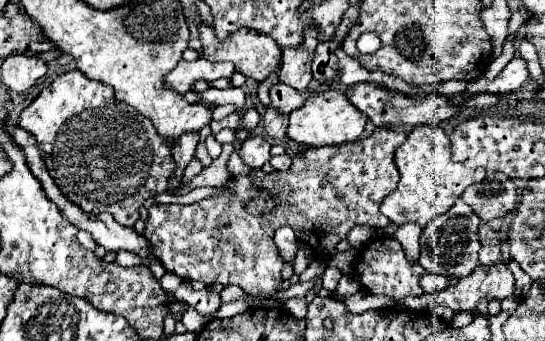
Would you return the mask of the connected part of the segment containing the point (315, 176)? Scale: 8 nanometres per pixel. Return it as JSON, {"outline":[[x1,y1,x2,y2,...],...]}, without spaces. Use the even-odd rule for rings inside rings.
{"outline":[[376,129,368,139,364,141,354,141,354,143,348,143,348,145,326,145,326,147,308,147,306,151,302,151,300,155,294,157,294,163,288,171,274,171,274,173,264,173,262,169,260,171,254,171,252,177,244,177,244,175,238,175,238,177,232,177,226,187,230,187,234,191,234,195,228,199,228,197,214,197,214,199,204,199,204,201,198,201,198,203,192,203,192,205,152,205,148,209,148,221,146,221,146,231,144,235,148,235,148,241,152,243,152,251,156,251,156,257,162,261,162,265,172,271,174,275,186,279,186,281,202,281,206,285,210,283,220,283,220,285,238,285,242,287,246,293,254,295,254,297,272,297,276,295,276,289,280,287,282,283,282,277,280,277,280,271,282,271,282,257,278,255,276,251,276,245,272,241,274,237,274,231,280,227,280,225,290,225,294,231,296,231,296,237,310,245,316,255,326,255,328,247,330,251,334,249,334,245,342,239,346,239,348,231,356,225,368,225,368,227,374,227,374,229,380,229,380,227,386,227,390,221,380,213,380,203,384,199,386,193,394,191,396,189,396,183,398,183,398,169,396,169,396,163,394,163,394,153,396,149,406,141,406,133,402,131,394,131,394,129],[218,227,218,231,222,231,220,235,210,235,214,229]]}

